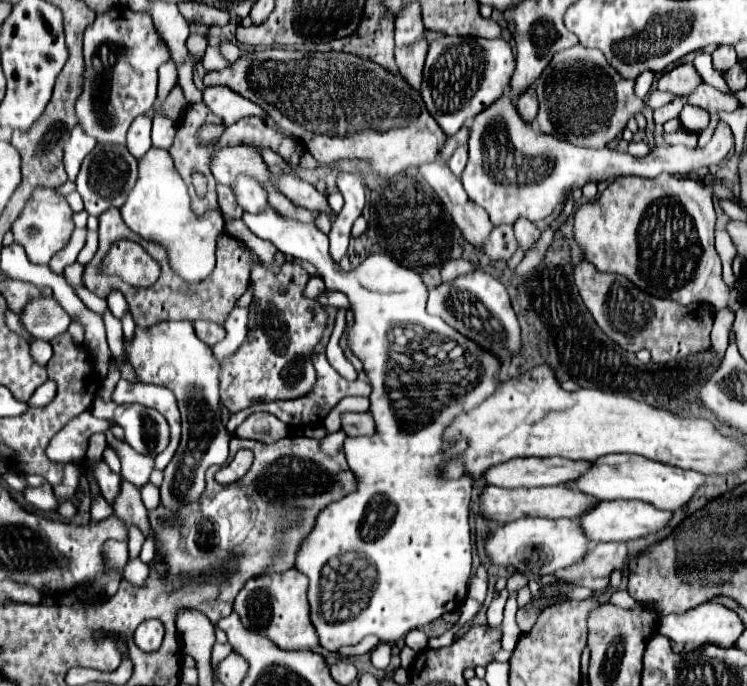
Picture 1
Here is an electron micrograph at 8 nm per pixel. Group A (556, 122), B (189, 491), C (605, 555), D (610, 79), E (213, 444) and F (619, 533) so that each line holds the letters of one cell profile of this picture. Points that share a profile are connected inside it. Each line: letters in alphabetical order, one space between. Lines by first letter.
A D
B E
C
F

